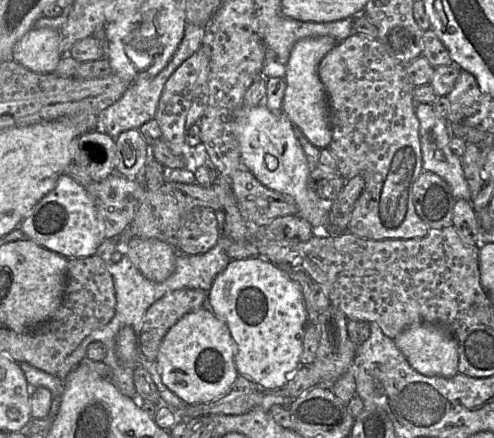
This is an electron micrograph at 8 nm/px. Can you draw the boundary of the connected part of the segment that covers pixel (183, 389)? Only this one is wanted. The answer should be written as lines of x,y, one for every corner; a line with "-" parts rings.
207,307
187,313
163,338
157,355
157,365
163,384
187,404
211,402
228,392
239,373
234,363
236,344
227,325

